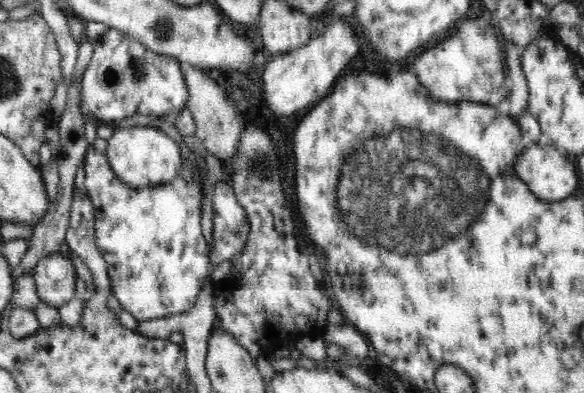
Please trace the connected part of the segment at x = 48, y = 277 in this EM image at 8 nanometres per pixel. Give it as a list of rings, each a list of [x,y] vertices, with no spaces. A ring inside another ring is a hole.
[[[51,252],[39,258],[33,269],[39,299],[58,308],[75,298],[77,270],[72,260],[73,257],[61,252]]]

